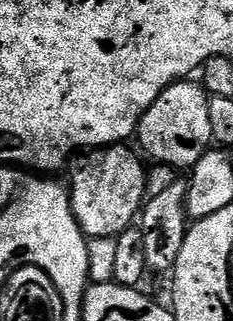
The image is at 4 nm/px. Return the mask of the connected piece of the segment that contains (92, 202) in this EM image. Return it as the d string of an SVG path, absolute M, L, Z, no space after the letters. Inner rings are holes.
M111 145L90 149L81 157L75 158L70 171L70 203L74 207L74 216L87 239L123 235L136 220L147 202L146 176L147 164L142 164L143 156L130 145ZM86 155L86 156L85 156ZM142 158L142 159L141 159ZM78 159L78 160L77 160Z

